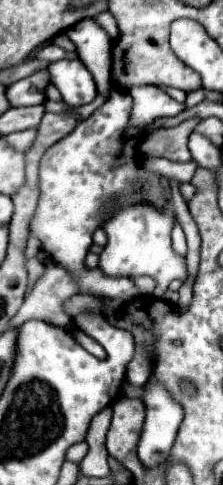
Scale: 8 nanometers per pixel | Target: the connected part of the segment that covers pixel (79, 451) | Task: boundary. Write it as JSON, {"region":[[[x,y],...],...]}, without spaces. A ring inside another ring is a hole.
{"region":[[[80,442],[71,446],[66,453],[66,461],[73,461],[75,463],[80,463],[80,460],[88,452],[88,445],[86,442]]]}

